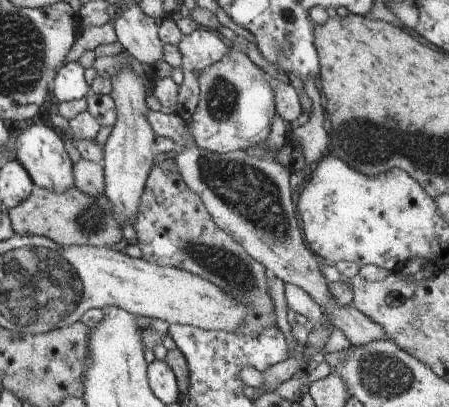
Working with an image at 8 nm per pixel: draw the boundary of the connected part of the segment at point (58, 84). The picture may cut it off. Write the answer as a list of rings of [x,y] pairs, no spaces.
[[[79,61],[67,62],[58,69],[51,81],[54,100],[57,103],[85,97],[90,86],[87,85],[83,73],[84,68]]]

